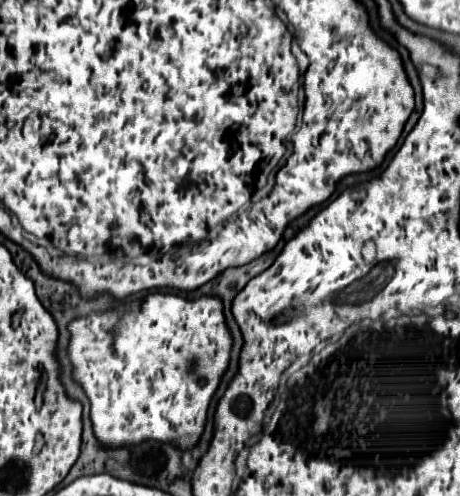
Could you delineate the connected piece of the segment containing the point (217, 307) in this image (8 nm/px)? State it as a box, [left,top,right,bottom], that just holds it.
[68,292,232,446]

